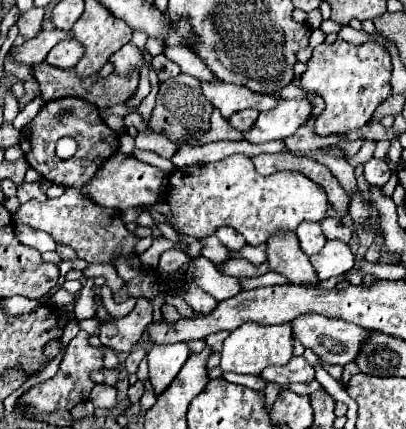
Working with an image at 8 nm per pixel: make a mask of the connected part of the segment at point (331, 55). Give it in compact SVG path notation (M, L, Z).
M338 39L332 45L318 45L308 61L306 73L300 79L304 91L320 95L326 103L326 111L316 119L316 133L330 135L366 125L376 107L390 95L390 75L390 55L376 43L364 43L356 47Z

